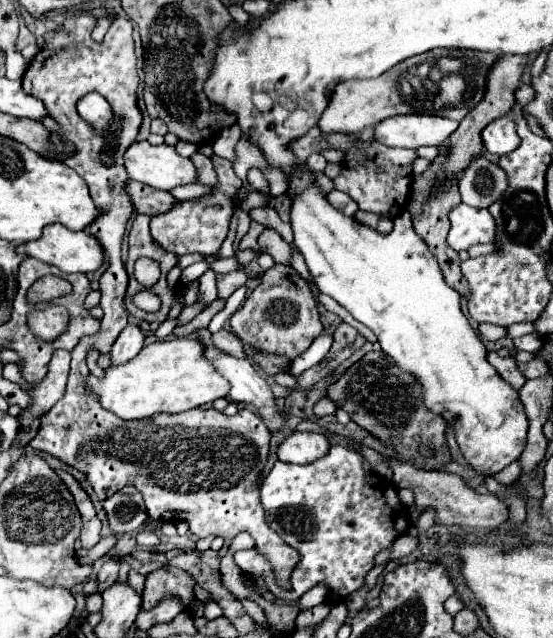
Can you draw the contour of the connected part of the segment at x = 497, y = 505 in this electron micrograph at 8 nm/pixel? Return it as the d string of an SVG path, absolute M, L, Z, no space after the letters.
M382 455L386 465L392 469L392 483L400 487L408 487L414 491L414 505L410 507L410 517L412 523L418 519L418 511L424 507L434 507L436 509L436 523L442 525L468 525L468 527L480 527L480 529L496 529L508 519L508 507L494 497L492 493L476 493L468 483L448 471L426 471L426 469L416 469L412 463L398 463L396 457Z

